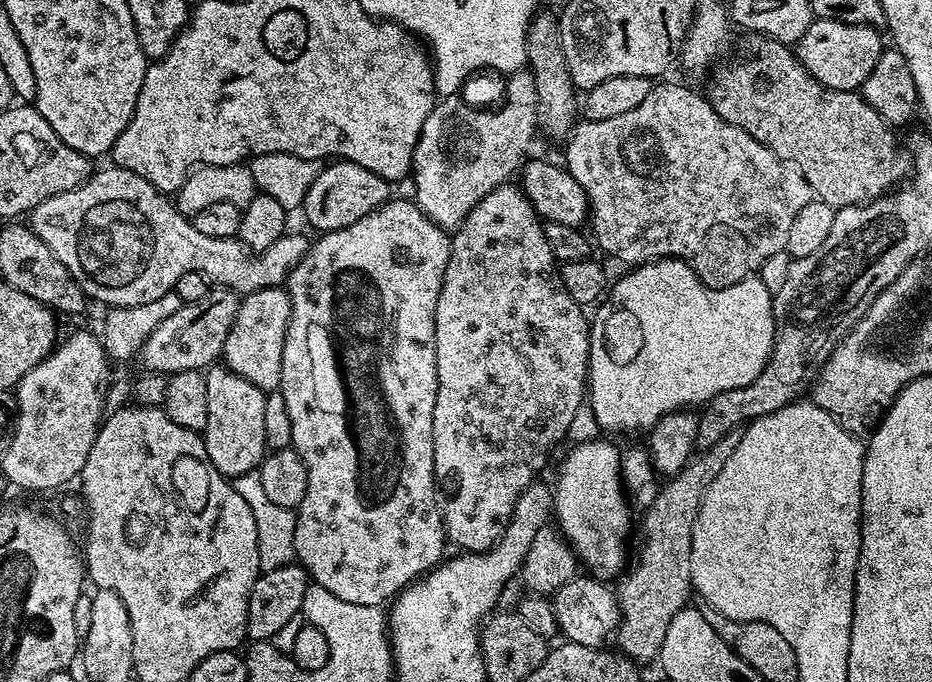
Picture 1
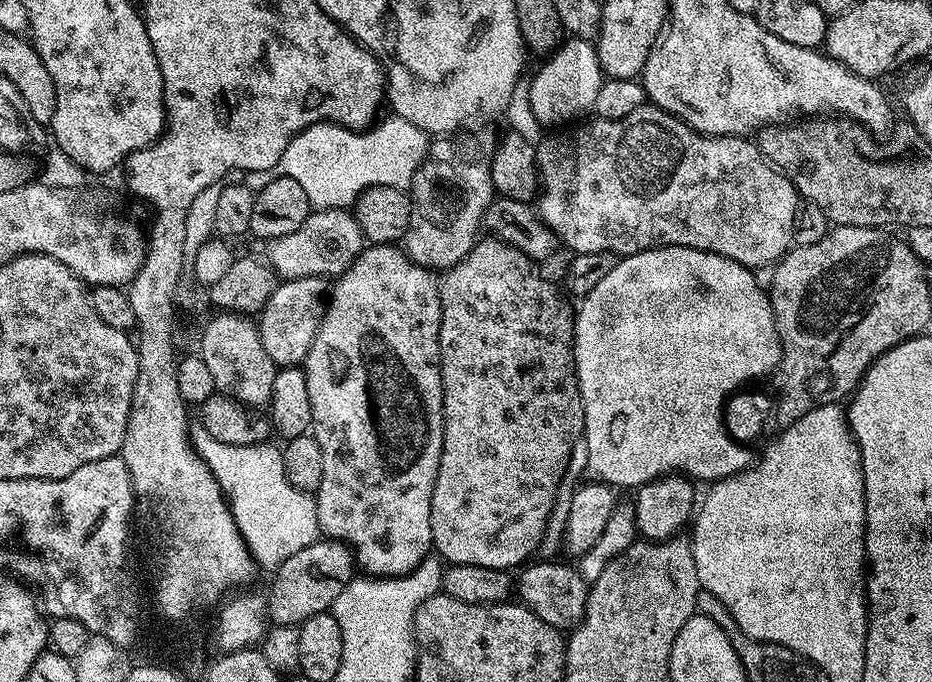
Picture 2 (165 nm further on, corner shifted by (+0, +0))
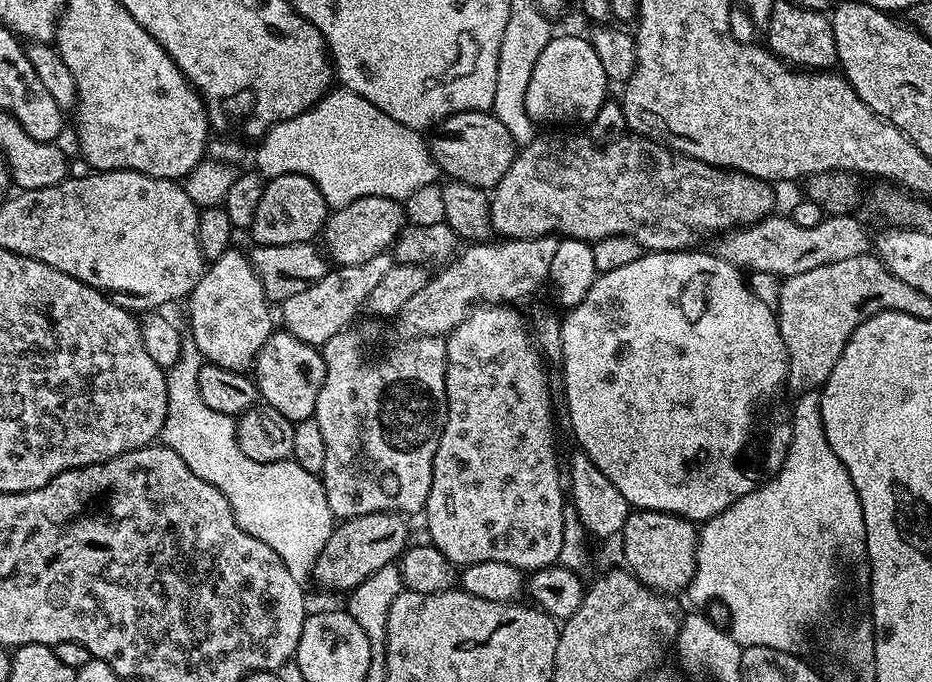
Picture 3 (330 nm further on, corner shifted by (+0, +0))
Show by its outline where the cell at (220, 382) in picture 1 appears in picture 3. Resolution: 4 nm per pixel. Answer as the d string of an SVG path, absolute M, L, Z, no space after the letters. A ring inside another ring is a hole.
M228 248L226 254L222 254L222 258L211 261L205 267L198 286L194 286L194 290L186 297L186 305L188 304L188 324L192 327L190 339L196 343L205 361L222 366L226 370L247 373L255 365L258 350L262 350L266 338L273 334L274 312L273 309L272 312L268 309L269 298L262 290L260 276L256 273L256 267L252 265L249 253L239 252L238 248Z

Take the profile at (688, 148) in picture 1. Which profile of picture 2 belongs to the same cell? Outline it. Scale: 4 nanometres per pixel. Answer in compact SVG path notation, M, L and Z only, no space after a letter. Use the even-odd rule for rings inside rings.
M646 102L638 110L626 114L626 118L617 120L592 118L589 124L579 124L572 126L577 126L577 128L569 127L567 130L557 131L560 132L557 136L552 136L549 140L541 139L535 145L538 199L535 201L534 208L540 220L547 228L552 229L557 241L563 247L565 244L569 248L569 253L612 252L617 258L623 258L638 254L647 248L665 248L677 244L687 248L697 248L703 252L713 252L739 264L746 264L755 270L762 264L779 261L780 257L789 251L793 243L794 210L801 204L801 197L787 176L765 160L759 147L751 139L743 136L704 136L700 132L695 132L686 122L682 122L676 116L671 116L666 110L656 107L651 102Z

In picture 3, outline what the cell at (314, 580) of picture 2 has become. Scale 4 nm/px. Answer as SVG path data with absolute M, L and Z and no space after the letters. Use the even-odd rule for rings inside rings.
M375 512L340 520L333 527L326 546L322 546L322 554L318 554L314 562L311 579L341 594L351 592L366 582L370 574L382 570L382 566L399 561L404 555L404 549L409 547L410 531L410 525L404 520L407 519L398 512Z

